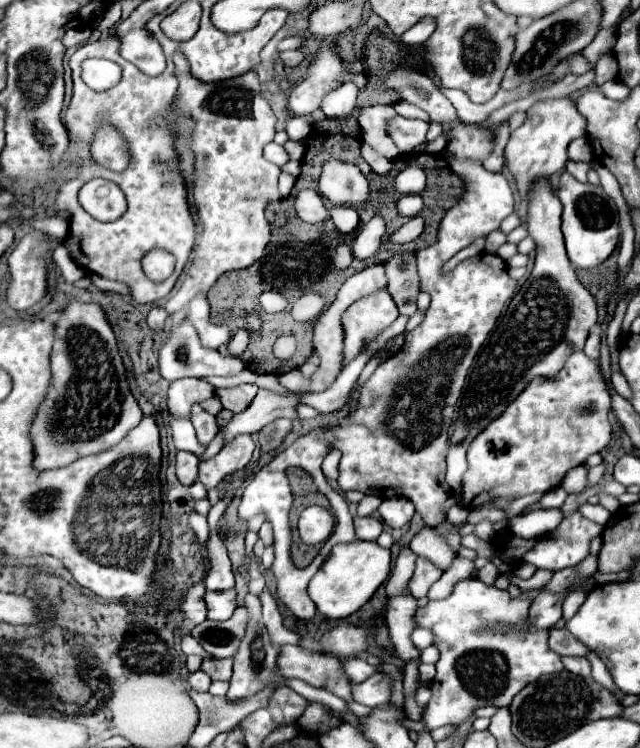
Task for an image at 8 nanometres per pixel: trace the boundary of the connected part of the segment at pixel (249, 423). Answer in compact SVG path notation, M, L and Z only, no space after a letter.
M259 389L255 399L251 401L251 407L239 415L233 415L233 419L225 427L221 427L223 443L227 445L237 435L255 435L263 425L271 423L277 417L295 419L295 405L299 405L297 397L281 397L273 391Z

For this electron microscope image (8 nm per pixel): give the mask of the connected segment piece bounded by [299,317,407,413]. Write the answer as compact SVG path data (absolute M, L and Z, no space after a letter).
M397 317L397 321L387 327L375 341L367 341L367 349L363 349L363 353L357 353L357 357L353 361L349 361L347 367L343 367L341 375L337 377L337 381L323 393L307 393L307 395L301 395L299 401L309 405L309 407L315 407L317 411L323 411L323 413L331 413L331 411L339 411L347 397L349 397L349 391L353 389L355 381L359 379L359 373L363 371L363 367L367 365L367 361L389 341L393 339L395 335L399 335L403 329L405 329L405 323L407 323L407 317Z

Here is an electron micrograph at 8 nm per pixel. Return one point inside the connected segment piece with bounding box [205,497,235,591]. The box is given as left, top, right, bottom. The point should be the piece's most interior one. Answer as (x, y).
(220, 575)

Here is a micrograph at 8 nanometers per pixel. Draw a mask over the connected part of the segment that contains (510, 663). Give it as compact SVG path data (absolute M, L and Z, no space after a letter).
M471 577L457 581L447 599L429 601L427 607L417 609L417 625L435 633L435 645L441 651L437 675L431 681L433 697L423 711L423 723L429 731L441 725L461 725L479 707L507 707L511 699L531 681L537 681L541 675L563 671L561 657L547 645L547 631L479 631L491 621L505 621L515 627L523 625L535 593L539 593L539 589L525 591L513 599L507 591Z

